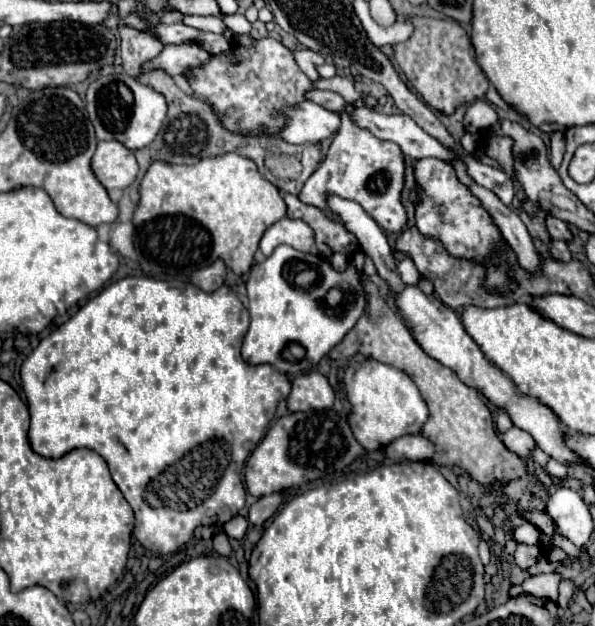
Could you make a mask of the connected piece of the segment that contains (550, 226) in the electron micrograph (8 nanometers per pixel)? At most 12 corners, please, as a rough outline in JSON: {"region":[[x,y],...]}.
{"region":[[546,215],[546,229],[552,239],[572,241],[566,223]]}

